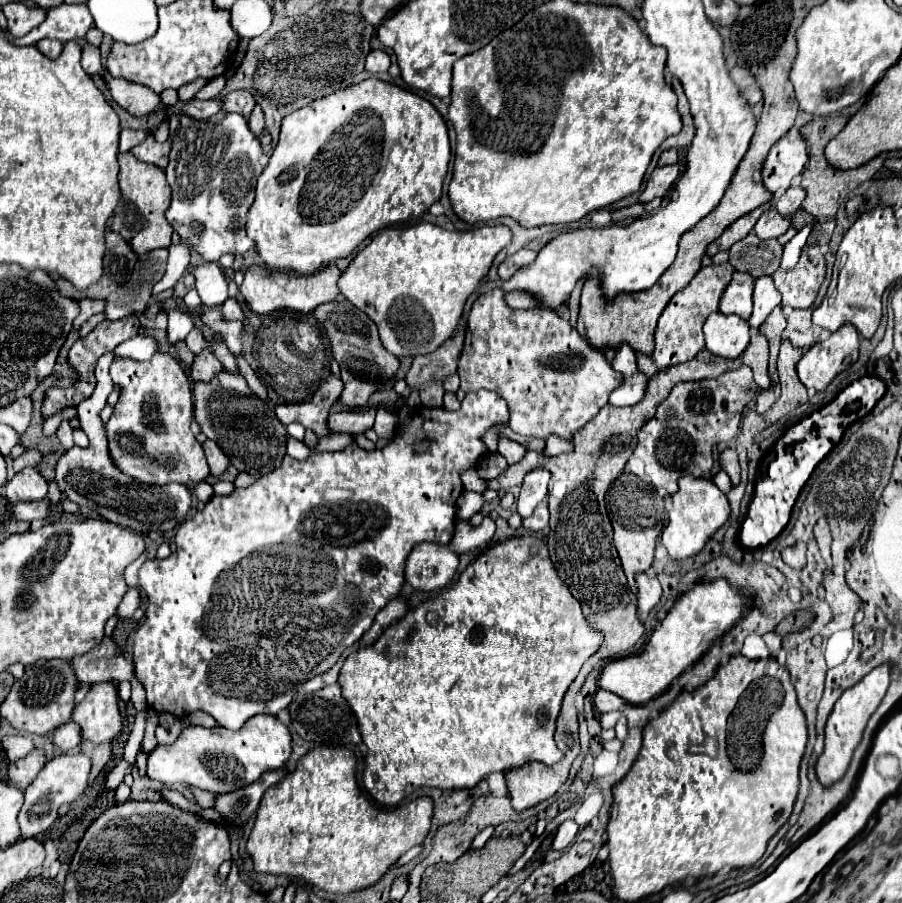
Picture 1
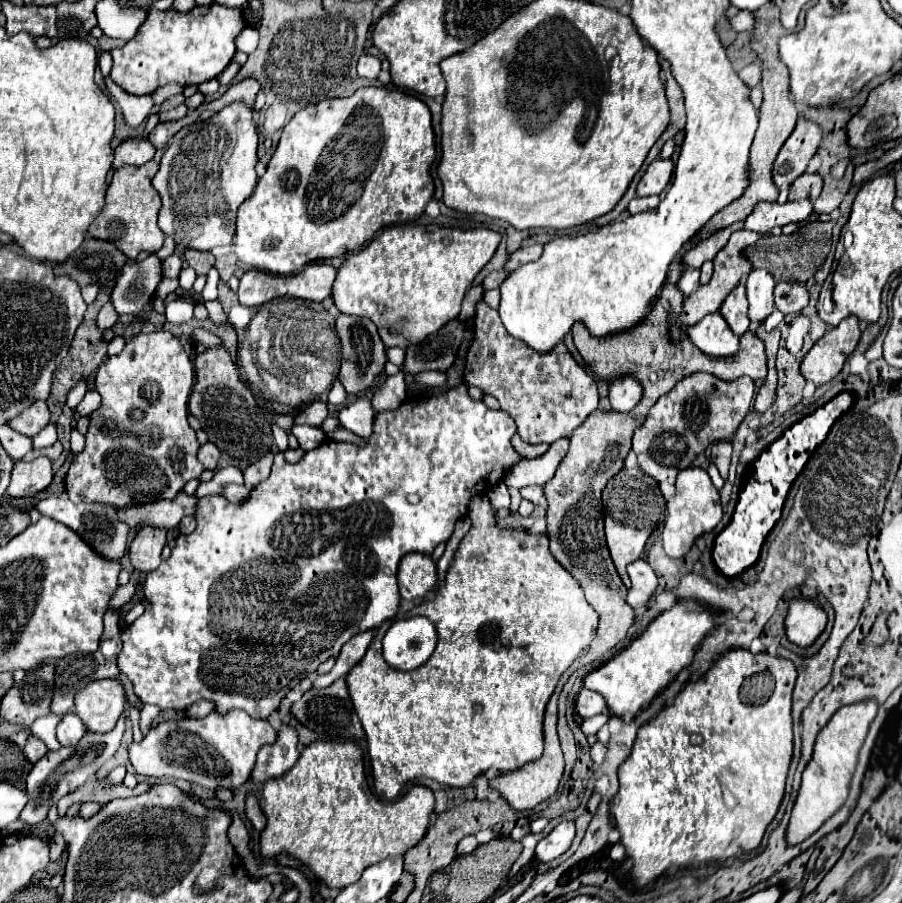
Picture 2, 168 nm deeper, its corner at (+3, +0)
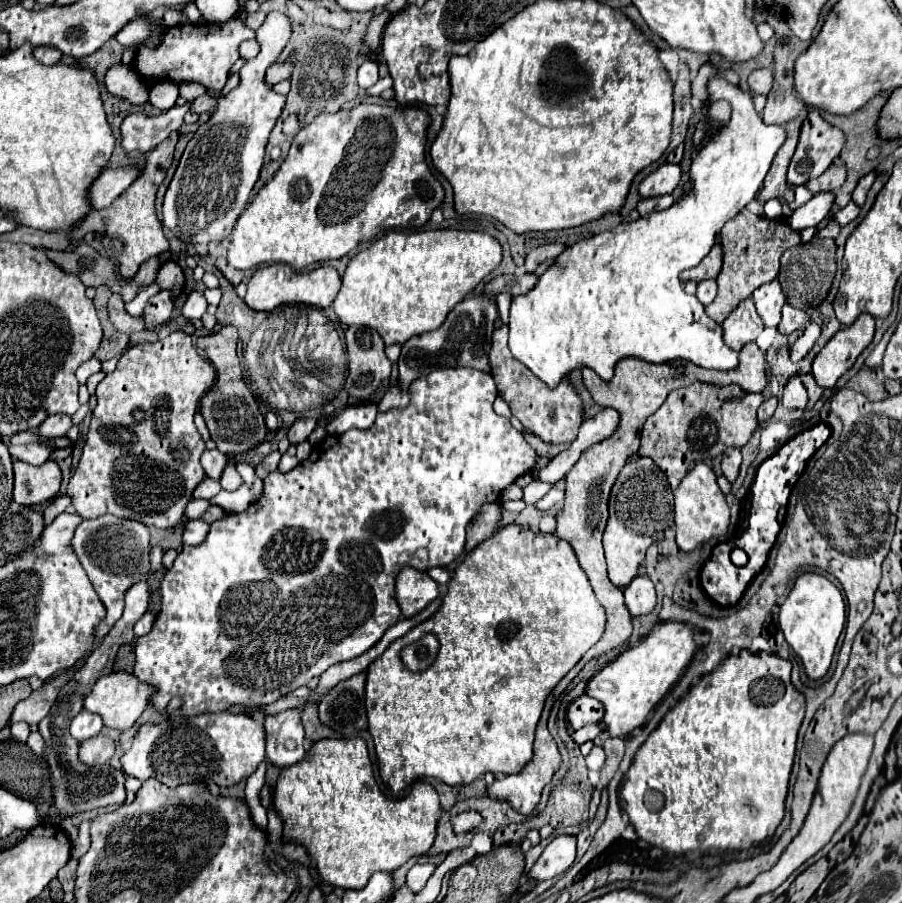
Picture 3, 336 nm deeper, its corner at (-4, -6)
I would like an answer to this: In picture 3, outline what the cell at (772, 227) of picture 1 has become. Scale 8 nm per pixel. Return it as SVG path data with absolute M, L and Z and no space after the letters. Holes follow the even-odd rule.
M824 191L824 193L816 193L808 203L804 203L802 207L798 207L792 217L788 219L788 223L792 225L792 229L806 229L806 227L816 227L832 209L836 195L832 191Z

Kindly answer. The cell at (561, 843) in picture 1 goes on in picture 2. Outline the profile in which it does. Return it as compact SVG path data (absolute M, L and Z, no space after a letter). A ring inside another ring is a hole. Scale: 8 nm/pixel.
M561 821L545 839L539 841L537 849L535 849L535 857L541 863L547 863L559 855L563 855L575 837L575 823L573 821Z

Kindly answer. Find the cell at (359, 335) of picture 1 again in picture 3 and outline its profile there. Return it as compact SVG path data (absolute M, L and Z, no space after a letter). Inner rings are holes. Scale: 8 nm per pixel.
M348 327L348 377L346 393L356 399L370 397L378 385L390 377L392 363L384 355L384 341L372 327Z

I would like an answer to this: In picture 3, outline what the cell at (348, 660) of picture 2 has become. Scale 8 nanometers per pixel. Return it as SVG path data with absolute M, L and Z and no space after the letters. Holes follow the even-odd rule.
M288 709L264 717L266 757L276 767L288 767L306 755L304 727L300 723L300 709Z

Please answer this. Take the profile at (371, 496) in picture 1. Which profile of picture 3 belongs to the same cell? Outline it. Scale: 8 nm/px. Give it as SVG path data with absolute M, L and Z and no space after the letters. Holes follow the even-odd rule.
M450 367L436 369L430 375L418 377L408 387L410 403L404 409L390 409L386 413L378 413L374 425L370 429L348 429L342 435L328 435L324 441L312 447L312 453L306 461L298 463L292 471L280 473L274 471L264 479L262 497L252 503L246 511L226 515L224 519L212 523L210 533L202 545L182 547L172 569L166 571L160 593L162 593L162 609L154 621L154 627L148 635L140 637L136 643L136 667L134 675L150 685L156 685L158 691L152 697L150 705L156 709L166 709L168 701L174 695L184 699L182 715L192 717L200 713L218 713L226 711L232 705L268 705L280 699L286 693L306 685L312 677L322 675L330 665L350 661L370 647L374 647L380 637L400 621L400 607L394 599L394 579L402 567L414 567L418 571L428 571L430 567L446 567L452 563L462 551L466 541L466 525L474 517L476 509L484 505L484 501L496 501L504 487L514 483L526 471L532 471L536 463L536 451L528 445L524 435L516 431L506 417L494 413L492 403L498 397L494 379L476 369L466 367Z

